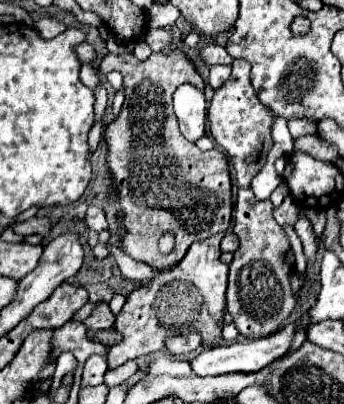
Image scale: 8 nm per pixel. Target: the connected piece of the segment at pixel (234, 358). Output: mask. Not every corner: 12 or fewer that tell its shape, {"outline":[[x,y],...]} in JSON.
{"outline":[[294,322],[260,340],[204,348],[200,376],[260,372],[288,352]]}

